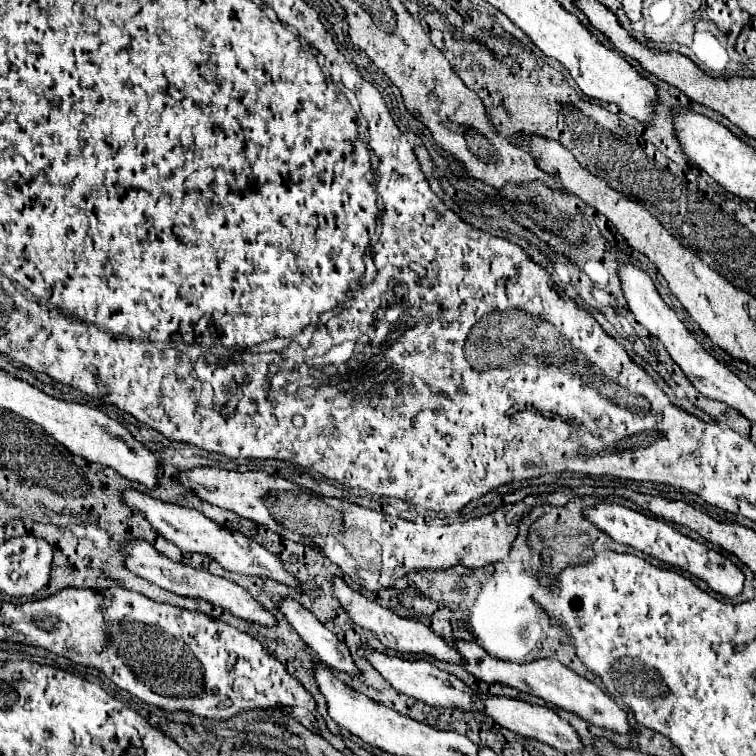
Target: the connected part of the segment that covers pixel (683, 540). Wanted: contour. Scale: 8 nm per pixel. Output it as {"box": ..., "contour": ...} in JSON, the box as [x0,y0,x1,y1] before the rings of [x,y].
{"box":[583,502,745,598],"contour":[[[605,502],[597,504],[593,508],[585,508],[583,516],[585,516],[585,520],[591,520],[591,524],[595,528],[599,528],[603,534],[607,534],[611,540],[631,546],[631,548],[637,548],[651,558],[657,558],[665,564],[671,564],[675,568],[689,572],[689,574],[705,580],[709,584],[709,588],[713,588],[719,594],[725,594],[727,598],[735,598],[743,590],[745,576],[727,556],[677,532],[675,528],[671,528],[667,522],[663,522],[659,518],[651,518],[651,516],[645,516],[631,508],[625,508],[619,504],[605,504]]]}

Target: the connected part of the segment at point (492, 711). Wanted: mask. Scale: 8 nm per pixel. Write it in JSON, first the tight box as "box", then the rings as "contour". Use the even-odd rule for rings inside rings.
{"box":[477,692,581,752],"contour":[[[477,692],[477,696],[481,696],[481,704],[485,704],[485,716],[493,718],[493,722],[497,722],[499,726],[517,732],[525,738],[533,738],[539,740],[543,744],[549,744],[561,752],[573,752],[573,750],[581,750],[581,740],[577,736],[577,732],[571,728],[569,722],[563,722],[553,710],[545,708],[545,706],[537,706],[537,704],[529,704],[525,700],[519,698],[509,698],[509,696],[493,696],[493,694],[483,694]]]}

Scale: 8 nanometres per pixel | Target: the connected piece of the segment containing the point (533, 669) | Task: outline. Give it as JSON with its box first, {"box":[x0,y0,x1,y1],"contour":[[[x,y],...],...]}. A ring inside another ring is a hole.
{"box":[449,640,629,732],"contour":[[[449,640],[449,644],[457,644],[457,652],[461,652],[461,656],[465,656],[465,664],[463,668],[473,674],[475,678],[489,682],[489,684],[505,684],[511,686],[519,692],[527,692],[533,696],[543,698],[549,704],[555,704],[557,708],[563,708],[567,712],[573,712],[577,716],[581,716],[583,720],[607,728],[607,730],[615,730],[615,732],[629,732],[629,724],[627,724],[627,712],[623,708],[619,708],[597,684],[585,680],[583,676],[575,674],[573,670],[569,670],[567,666],[563,666],[557,660],[535,660],[529,664],[513,664],[513,662],[501,662],[493,656],[489,656],[481,646],[473,644],[473,642],[465,642],[465,640]]]}

